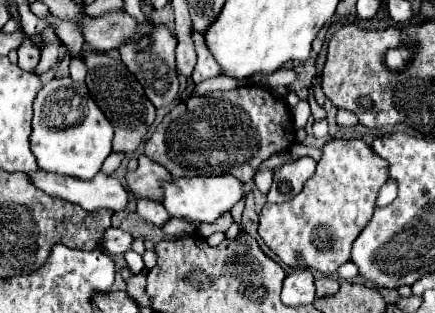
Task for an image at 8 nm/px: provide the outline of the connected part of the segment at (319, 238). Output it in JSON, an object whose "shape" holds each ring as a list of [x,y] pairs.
{"shape":[[[329,139],[321,153],[317,171],[297,197],[281,205],[267,203],[263,207],[259,235],[285,265],[333,275],[343,263],[351,261],[353,241],[373,217],[377,193],[389,179],[389,163],[359,139]]]}

